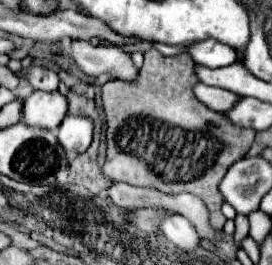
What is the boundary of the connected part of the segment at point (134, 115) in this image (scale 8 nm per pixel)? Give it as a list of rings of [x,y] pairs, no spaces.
[[[149,49],[145,53],[145,65],[133,83],[121,79],[105,83],[101,87],[103,109],[107,113],[107,161],[103,165],[103,173],[115,181],[155,187],[165,193],[189,191],[207,203],[213,227],[223,229],[227,219],[221,213],[223,197],[219,183],[227,169],[247,155],[255,133],[253,129],[241,129],[233,125],[223,113],[211,111],[207,105],[203,105],[193,93],[193,85],[197,83],[195,61],[189,57],[189,53],[163,57],[157,49]]]

